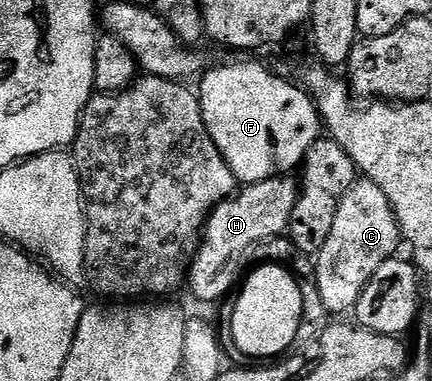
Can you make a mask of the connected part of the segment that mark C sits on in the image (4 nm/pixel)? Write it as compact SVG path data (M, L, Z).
M359 179L334 210L325 236L323 246L318 246L319 258L315 261L319 301L331 313L350 314L361 291L365 291L369 279L373 279L373 271L398 254L395 252L401 246L399 219L385 191L377 183Z

